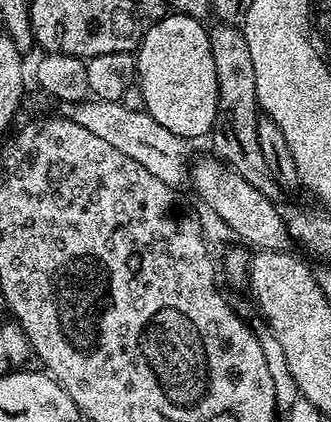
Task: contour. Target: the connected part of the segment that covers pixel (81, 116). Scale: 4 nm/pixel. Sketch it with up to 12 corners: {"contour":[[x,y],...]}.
{"contour":[[89,97],[71,117],[177,189],[190,140],[145,110]]}

